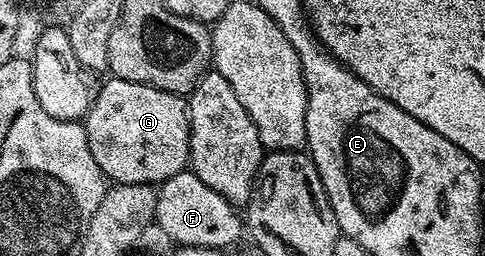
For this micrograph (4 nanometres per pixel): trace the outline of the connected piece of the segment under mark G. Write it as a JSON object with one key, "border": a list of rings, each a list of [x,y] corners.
{"border":[[[108,77],[95,92],[92,107],[82,120],[90,153],[105,180],[159,185],[189,166],[188,104],[181,96]]]}

